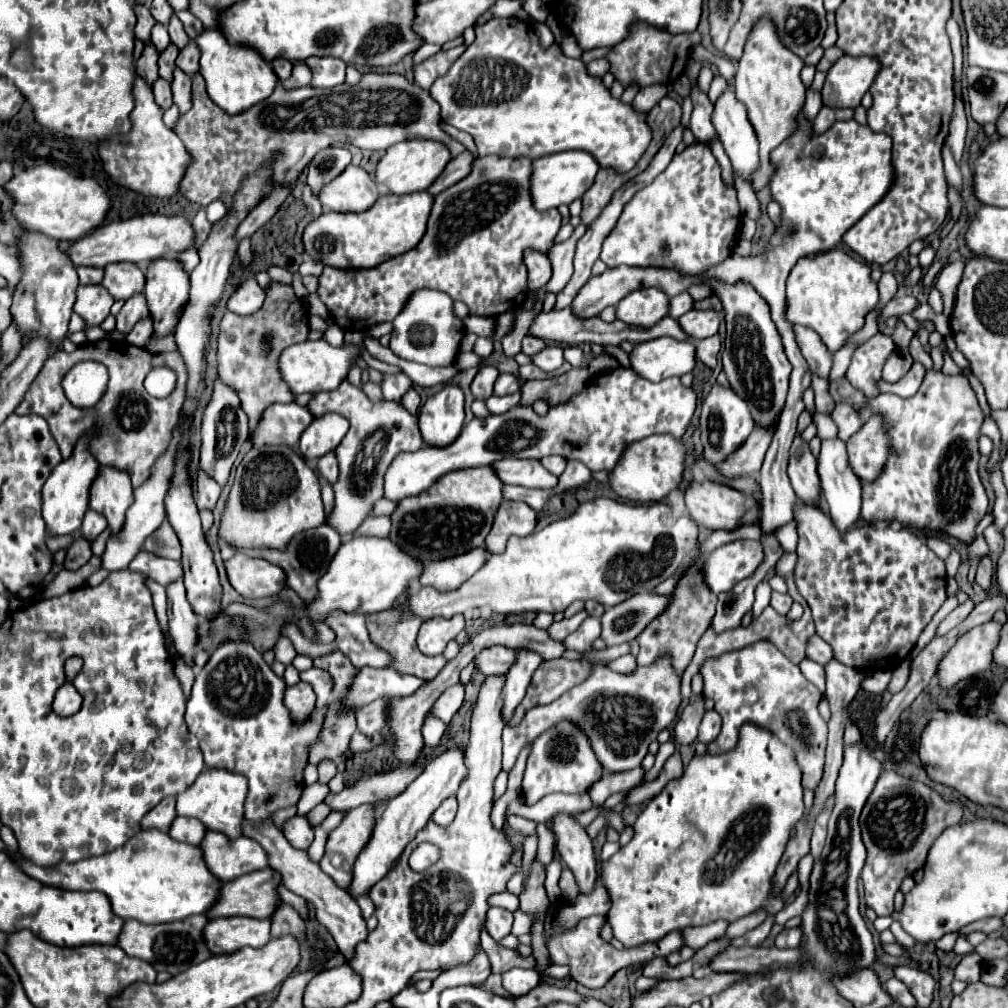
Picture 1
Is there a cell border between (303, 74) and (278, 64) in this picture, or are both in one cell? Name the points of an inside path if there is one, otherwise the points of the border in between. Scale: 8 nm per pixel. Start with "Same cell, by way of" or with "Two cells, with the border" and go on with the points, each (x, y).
Two cells, with the border (279, 81), (287, 80), (291, 76), (294, 62)

